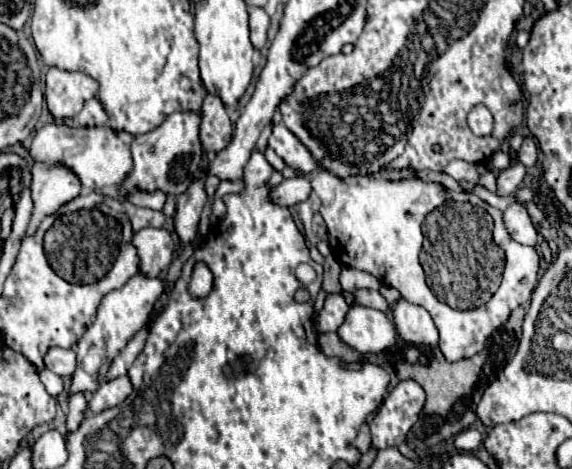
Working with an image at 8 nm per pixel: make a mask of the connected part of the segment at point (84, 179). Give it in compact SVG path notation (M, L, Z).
M52 123L44 125L38 129L30 155L36 161L42 161L46 165L64 165L72 169L72 173L80 179L82 189L86 193L100 191L102 187L110 187L120 183L132 169L132 157L130 157L130 143L132 135L130 133L114 133L108 125L104 127L68 127L66 123Z

